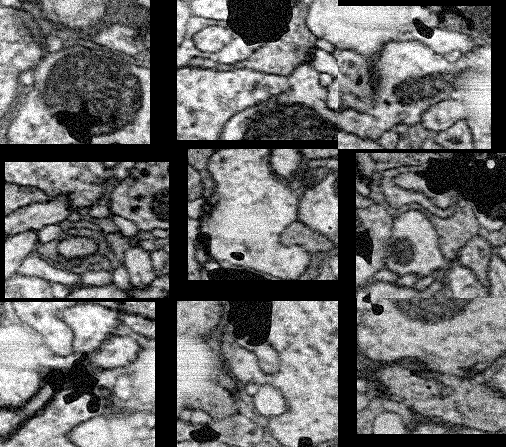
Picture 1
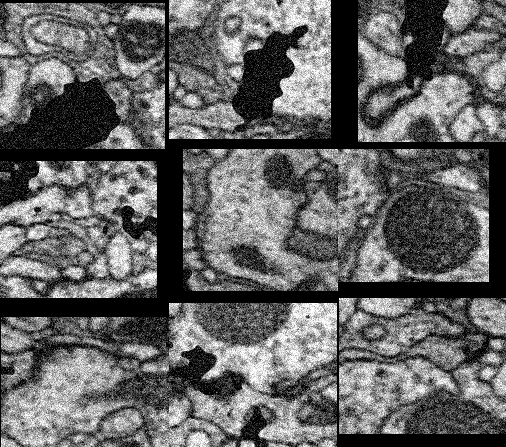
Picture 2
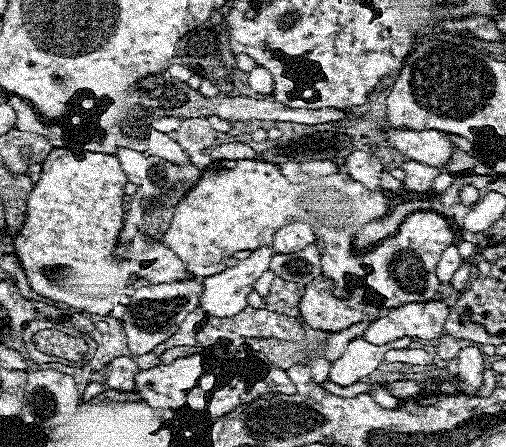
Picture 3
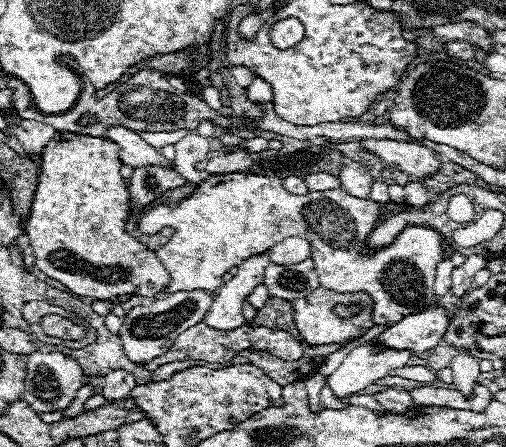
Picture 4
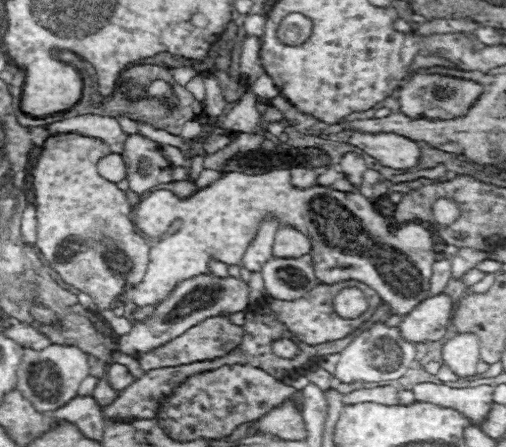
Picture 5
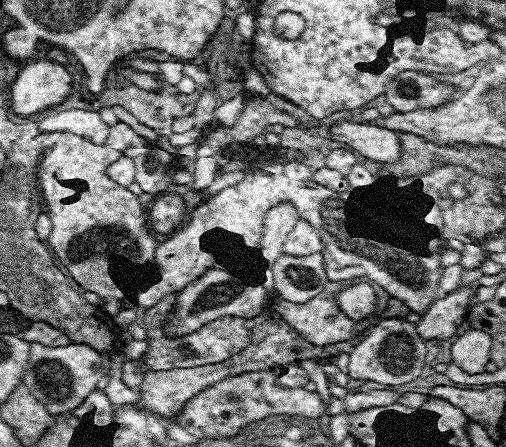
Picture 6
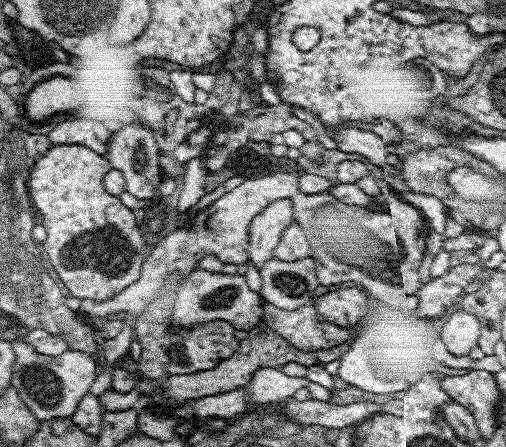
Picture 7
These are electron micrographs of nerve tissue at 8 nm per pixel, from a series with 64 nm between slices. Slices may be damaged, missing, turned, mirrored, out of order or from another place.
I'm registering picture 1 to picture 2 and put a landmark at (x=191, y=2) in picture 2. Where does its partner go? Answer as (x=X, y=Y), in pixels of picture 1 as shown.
(x=206, y=314)

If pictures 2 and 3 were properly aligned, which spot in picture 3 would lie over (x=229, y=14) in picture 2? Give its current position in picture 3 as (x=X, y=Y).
(x=239, y=10)

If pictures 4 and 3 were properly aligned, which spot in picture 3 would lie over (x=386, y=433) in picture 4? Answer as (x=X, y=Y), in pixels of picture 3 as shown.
(x=389, y=418)

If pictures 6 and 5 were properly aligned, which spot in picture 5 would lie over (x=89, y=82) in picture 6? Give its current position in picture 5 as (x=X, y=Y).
(x=100, y=84)

